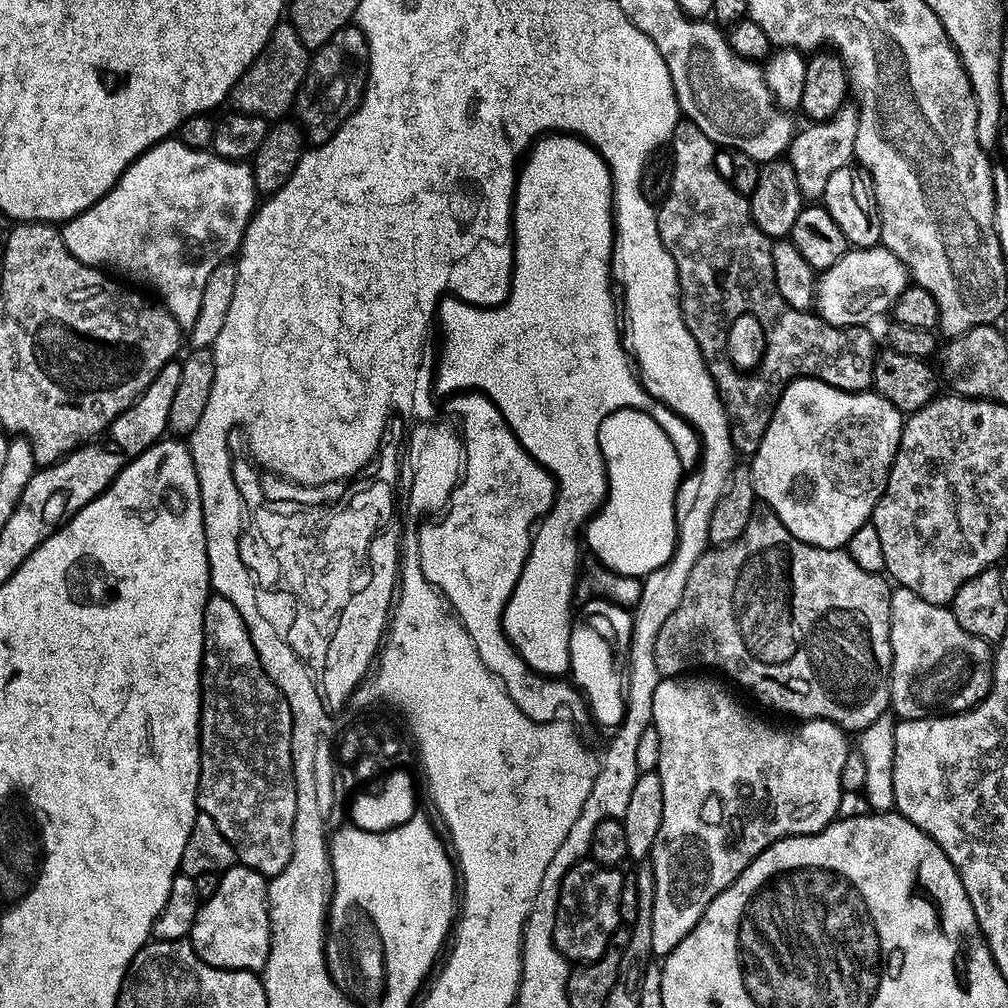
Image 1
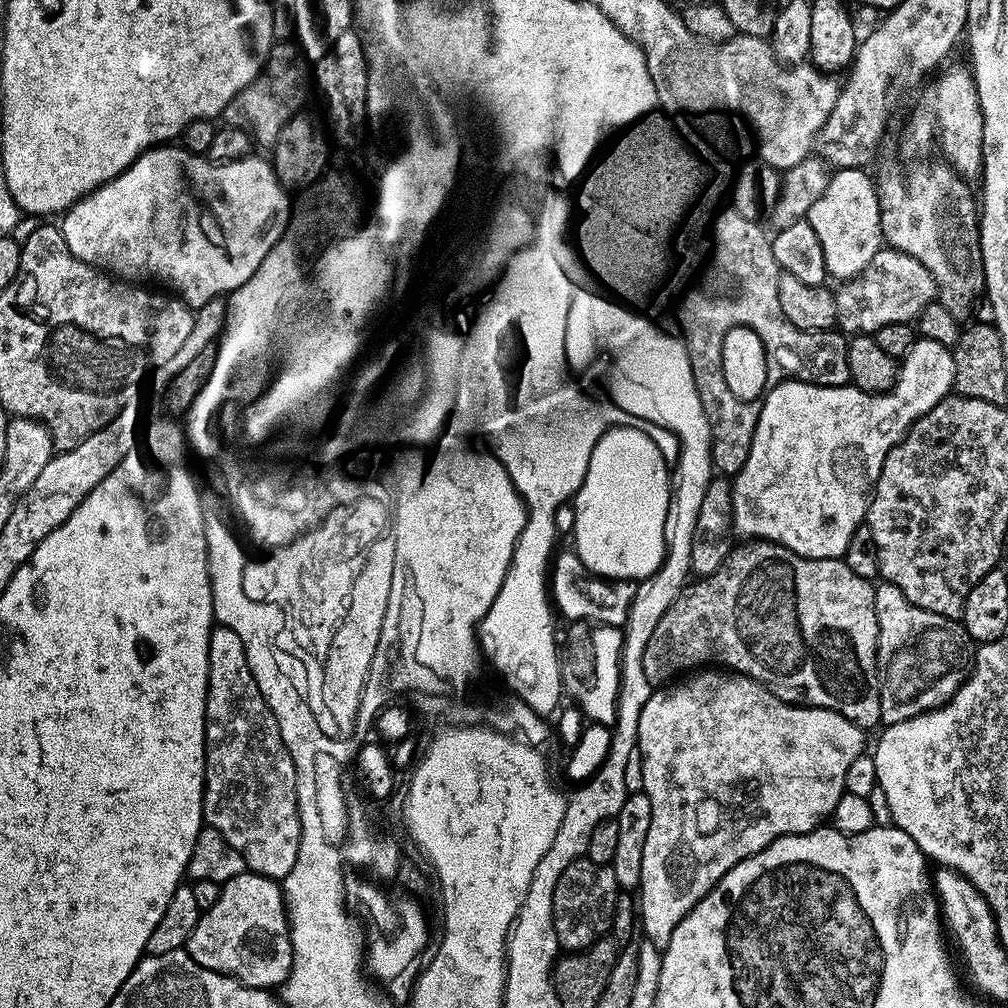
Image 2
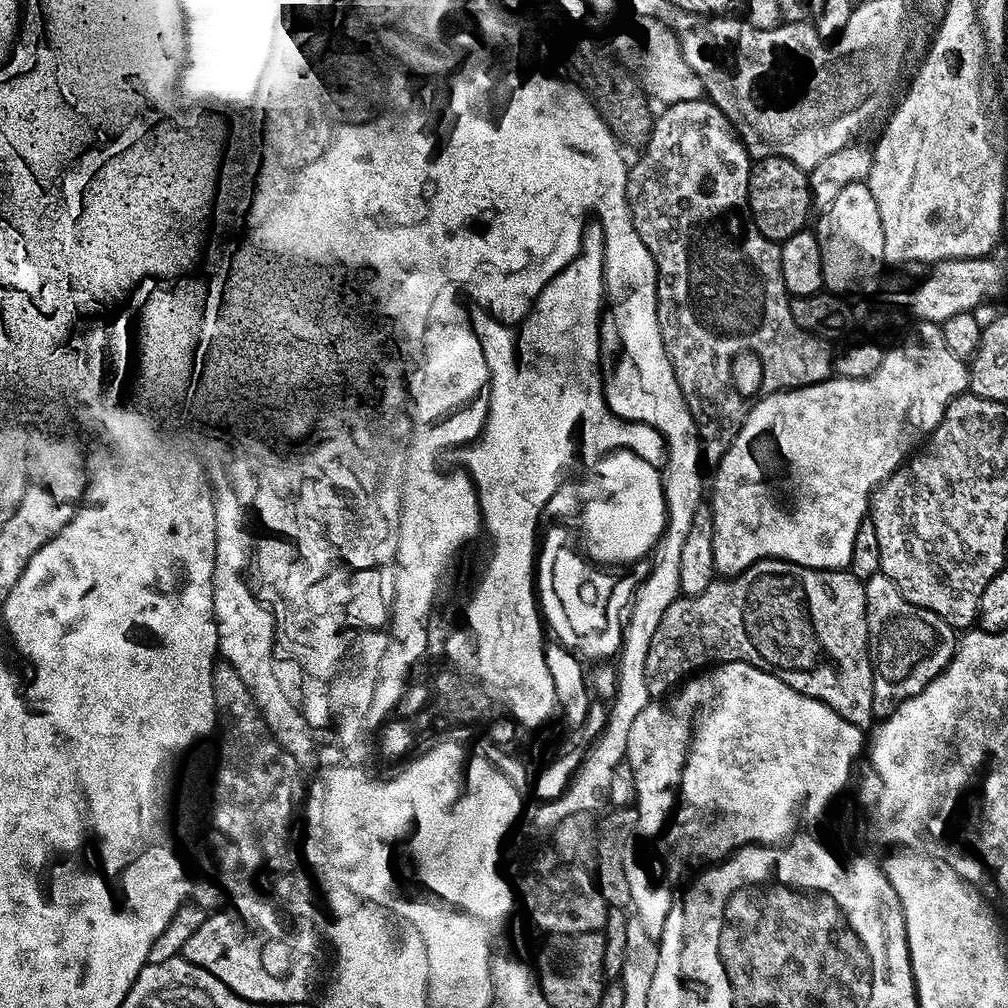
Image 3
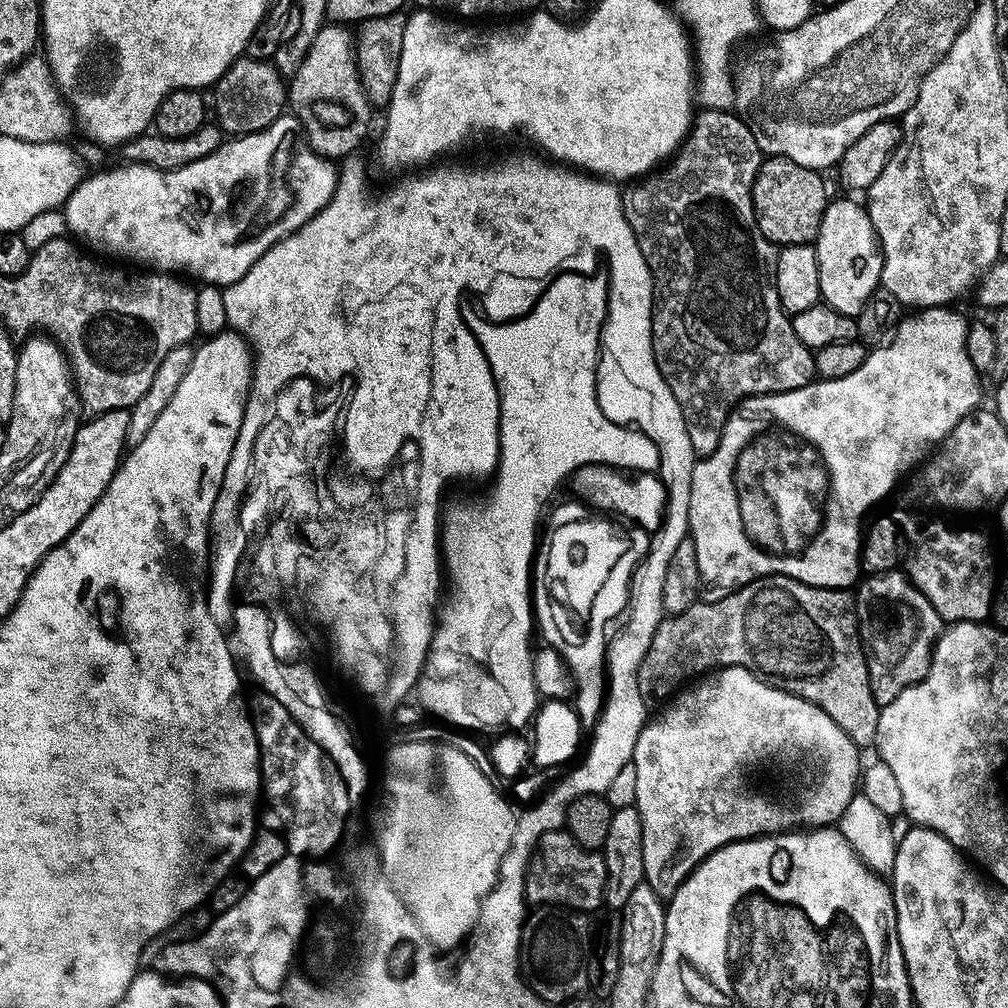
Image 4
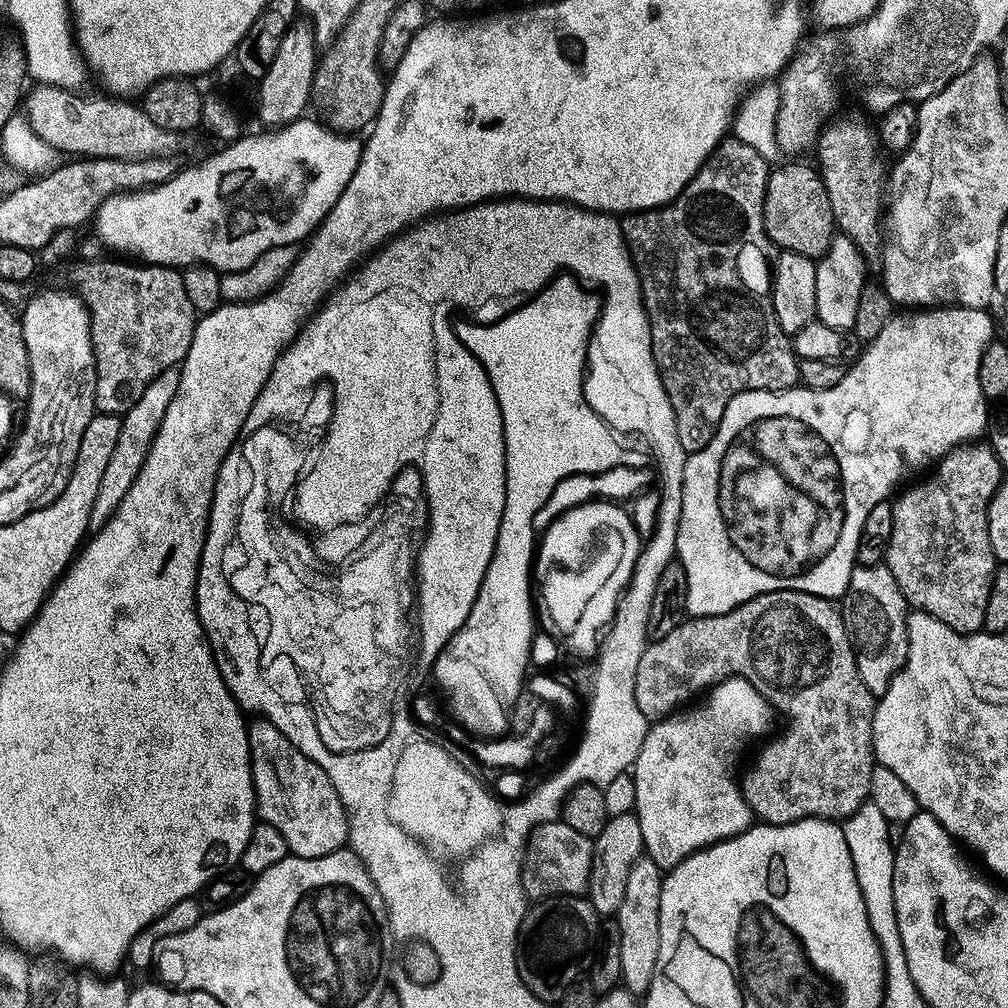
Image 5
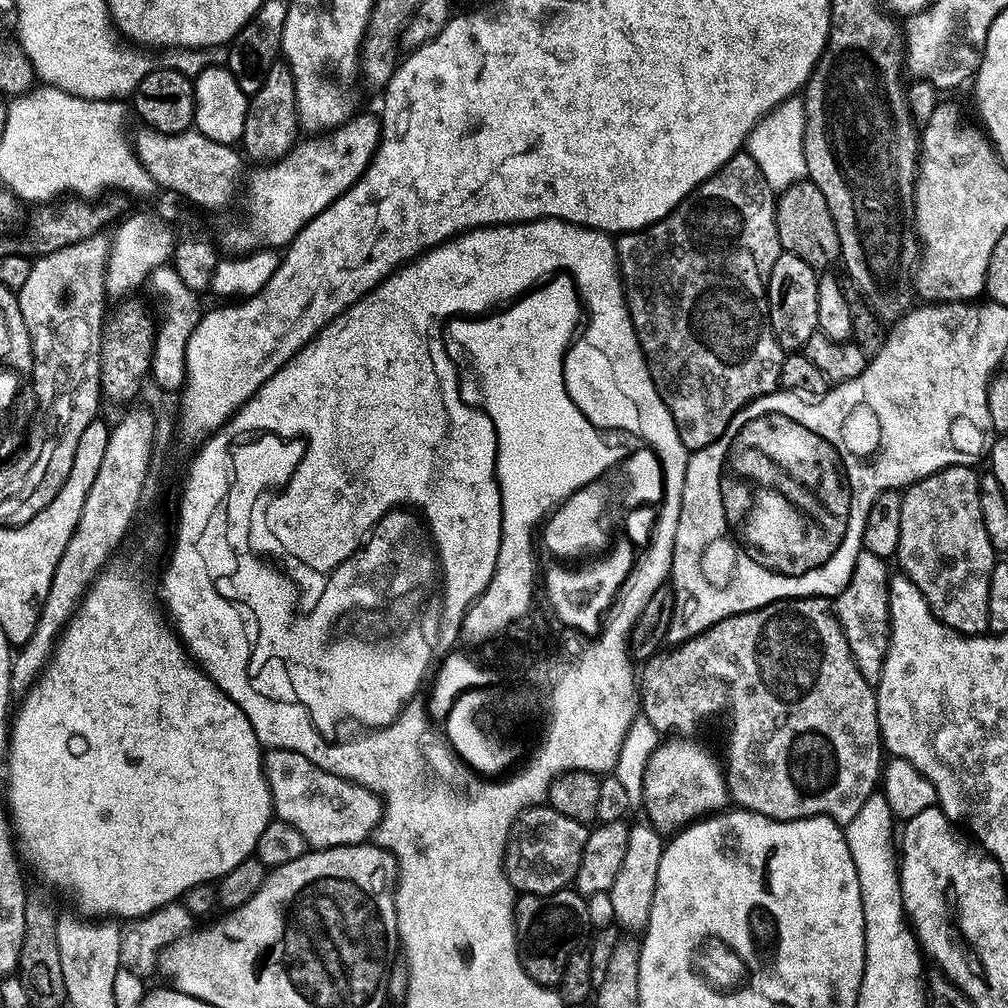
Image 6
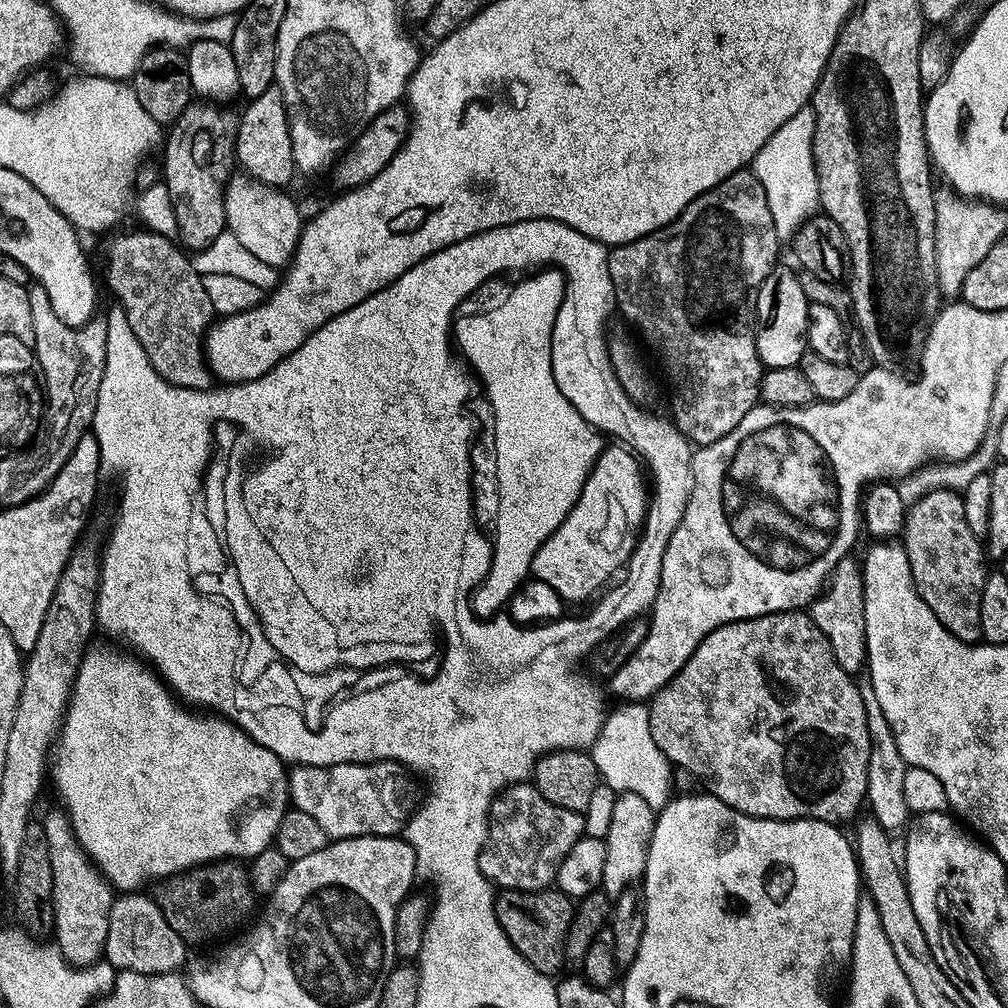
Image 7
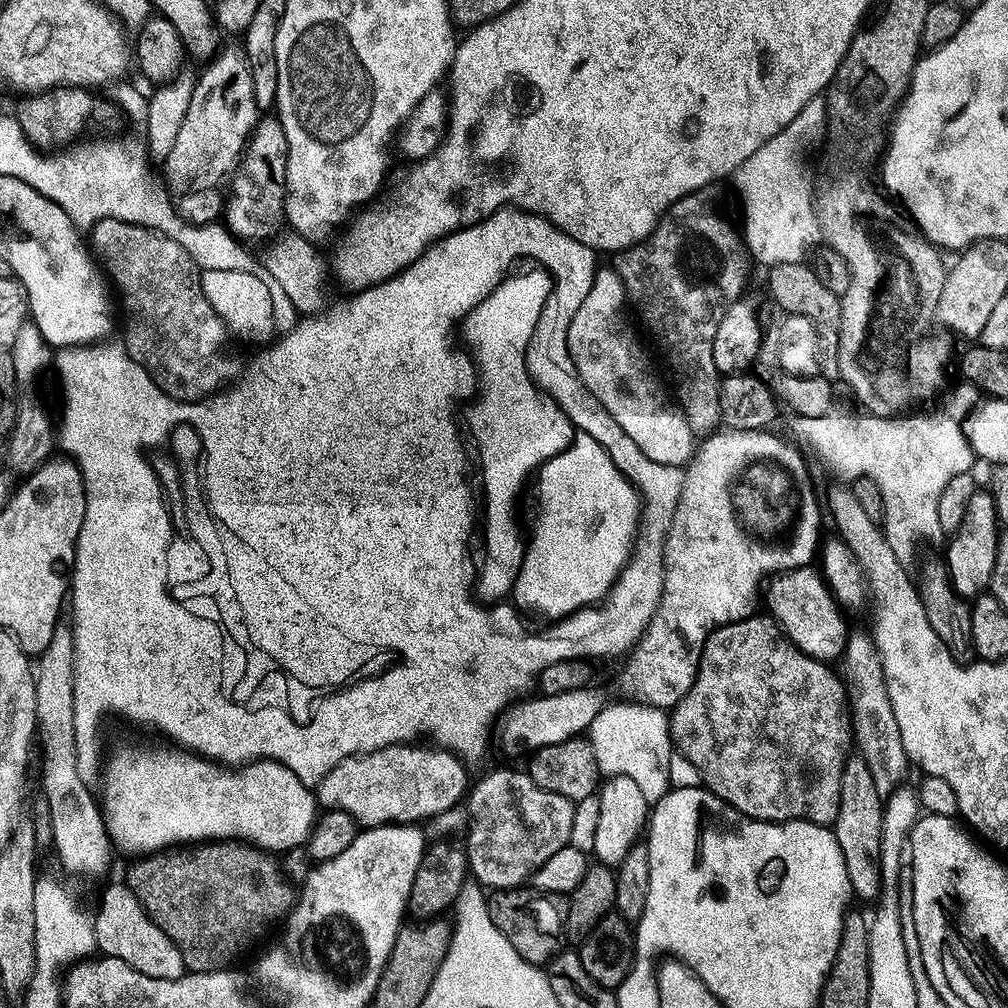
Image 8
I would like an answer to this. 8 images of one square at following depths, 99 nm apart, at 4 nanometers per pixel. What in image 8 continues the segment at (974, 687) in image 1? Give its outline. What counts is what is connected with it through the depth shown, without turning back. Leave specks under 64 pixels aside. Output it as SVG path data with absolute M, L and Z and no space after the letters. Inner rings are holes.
M812 566L795 568L793 572L779 573L771 583L766 588L768 608L773 612L769 613L780 625L784 635L807 656L825 662L839 661L847 646L850 625L844 621L845 613L836 603L823 575Z

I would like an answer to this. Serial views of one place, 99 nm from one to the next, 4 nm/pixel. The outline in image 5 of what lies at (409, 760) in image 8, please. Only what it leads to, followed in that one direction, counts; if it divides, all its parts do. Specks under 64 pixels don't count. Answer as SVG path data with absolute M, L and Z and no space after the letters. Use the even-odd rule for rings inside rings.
M253 720L248 724L248 745L259 819L286 838L291 855L318 858L341 851L348 844L350 817L326 770L310 762L303 748L294 746L270 721Z

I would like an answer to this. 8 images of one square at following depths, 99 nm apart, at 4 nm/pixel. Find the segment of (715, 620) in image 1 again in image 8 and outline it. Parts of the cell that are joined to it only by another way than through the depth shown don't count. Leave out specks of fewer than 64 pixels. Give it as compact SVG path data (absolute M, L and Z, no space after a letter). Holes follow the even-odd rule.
M753 614L746 620L736 620L733 624L722 624L706 638L704 648L700 652L700 659L696 666L696 677L693 678L688 692L671 709L666 725L670 737L670 744L679 755L685 756L697 767L703 787L718 798L722 798L734 810L751 820L770 820L783 822L786 820L808 820L811 824L832 826L836 823L838 802L840 801L840 782L844 761L850 752L850 721L846 715L846 692L842 687L842 680L835 672L831 672L829 665L822 660L807 656L801 648L796 647L784 635L775 619L763 620L759 614Z

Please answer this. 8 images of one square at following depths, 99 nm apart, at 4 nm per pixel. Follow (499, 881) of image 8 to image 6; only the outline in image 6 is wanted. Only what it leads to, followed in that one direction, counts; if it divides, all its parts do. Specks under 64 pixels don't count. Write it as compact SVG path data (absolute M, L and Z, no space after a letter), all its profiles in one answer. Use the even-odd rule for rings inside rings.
M551 806L529 807L519 820L516 840L507 841L506 855L502 860L513 889L520 894L529 892L532 898L551 896L553 892L567 889L575 881L576 871L580 868L580 853L584 848L580 832L585 825L558 814Z

